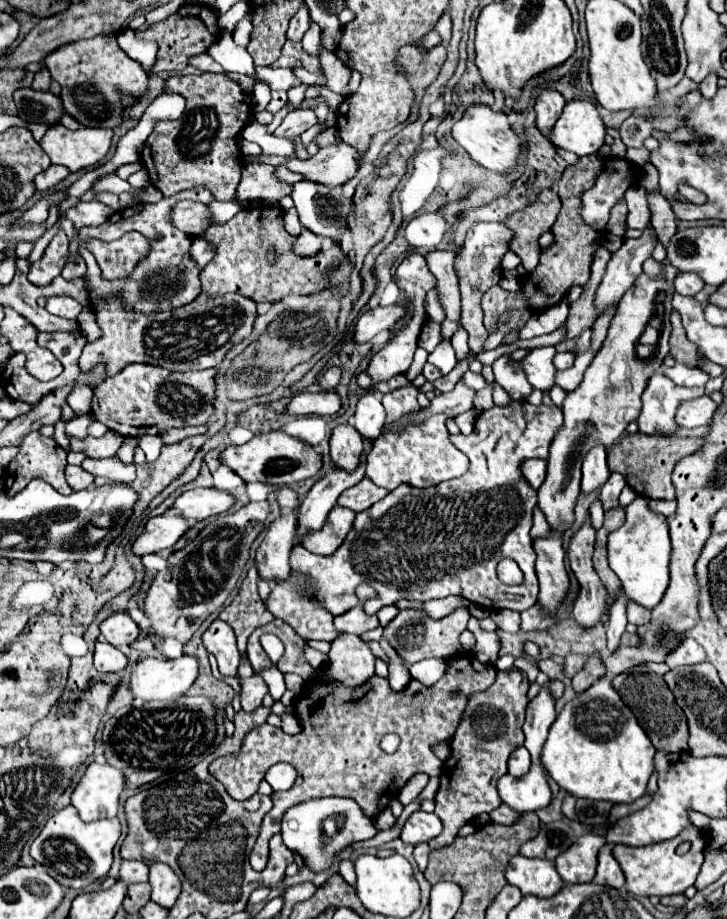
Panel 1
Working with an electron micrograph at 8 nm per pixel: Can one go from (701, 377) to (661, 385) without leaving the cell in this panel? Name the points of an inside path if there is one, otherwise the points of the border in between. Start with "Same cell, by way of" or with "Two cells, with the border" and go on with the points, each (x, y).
Two cells, with the border (664, 371), (665, 375), (668, 375), (673, 381), (675, 381), (675, 383), (678, 386), (705, 387)

